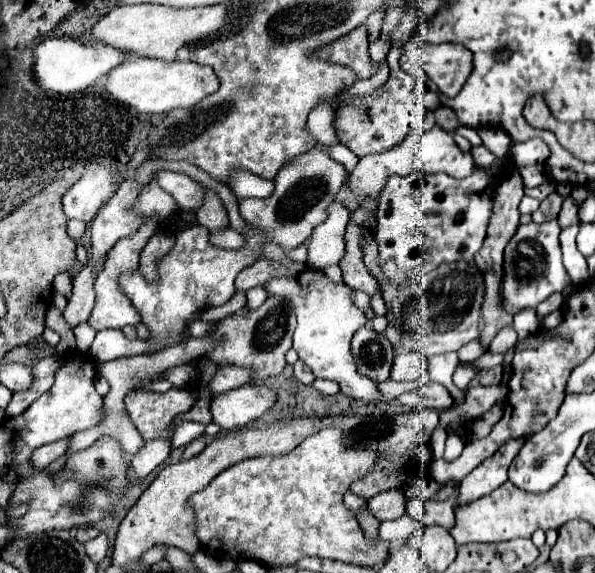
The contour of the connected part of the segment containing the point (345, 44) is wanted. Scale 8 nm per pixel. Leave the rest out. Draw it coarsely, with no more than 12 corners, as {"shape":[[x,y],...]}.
{"shape":[[366,24],[320,48],[320,60],[372,74]]}

